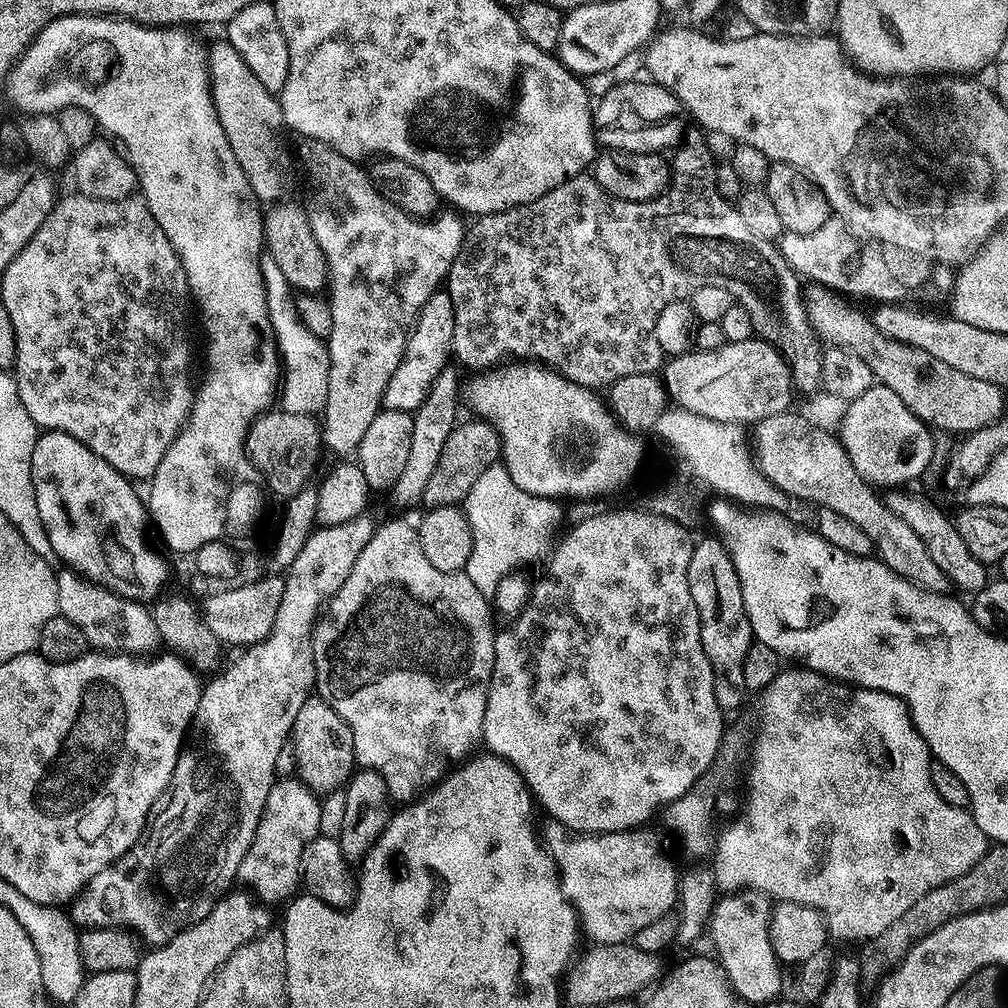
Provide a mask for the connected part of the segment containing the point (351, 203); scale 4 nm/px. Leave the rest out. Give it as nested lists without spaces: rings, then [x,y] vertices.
[[[304,140],[301,143],[300,154],[298,150],[298,160],[304,163],[304,172],[308,175],[308,204],[306,211],[310,218],[310,230],[314,238],[318,238],[318,246],[322,246],[322,254],[328,263],[328,275],[330,277],[330,293],[332,292],[332,301],[330,307],[332,310],[332,328],[328,331],[326,343],[328,346],[328,389],[326,390],[326,402],[322,409],[324,415],[324,424],[322,420],[322,444],[325,449],[328,448],[336,458],[348,458],[356,451],[356,447],[362,442],[366,430],[370,427],[370,422],[380,411],[386,394],[386,386],[390,386],[390,378],[394,378],[394,370],[404,361],[404,351],[408,341],[408,333],[412,331],[412,325],[420,316],[420,312],[426,306],[426,302],[431,296],[447,281],[448,271],[458,254],[458,250],[464,241],[466,224],[459,220],[461,217],[455,211],[441,211],[431,218],[417,218],[409,212],[402,211],[398,206],[394,206],[382,193],[373,186],[372,179],[368,177],[367,171],[363,167],[359,168],[355,159],[338,154],[332,148],[327,148],[322,142],[317,140]]]

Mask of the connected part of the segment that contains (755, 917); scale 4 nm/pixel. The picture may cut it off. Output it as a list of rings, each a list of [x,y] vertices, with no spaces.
[[[736,890],[731,894],[724,894],[720,901],[715,901],[707,923],[707,935],[712,935],[712,944],[716,947],[718,959],[724,966],[724,972],[732,982],[732,991],[739,999],[745,1000],[749,1006],[764,1004],[772,1000],[780,992],[784,984],[784,976],[780,959],[774,954],[774,946],[770,940],[770,924],[772,922],[773,905],[769,897],[757,890]]]

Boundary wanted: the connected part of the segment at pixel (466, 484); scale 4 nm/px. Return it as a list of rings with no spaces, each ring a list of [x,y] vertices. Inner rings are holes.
[[[475,418],[470,424],[461,423],[452,431],[446,442],[446,450],[442,450],[442,458],[438,458],[438,466],[426,482],[423,503],[428,508],[441,508],[442,506],[463,505],[467,500],[474,482],[490,470],[501,459],[501,436],[495,425],[483,418]]]

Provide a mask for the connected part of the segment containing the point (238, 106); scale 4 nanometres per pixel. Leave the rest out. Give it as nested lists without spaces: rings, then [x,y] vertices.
[[[226,40],[211,47],[209,72],[212,97],[219,121],[222,123],[227,141],[230,142],[234,158],[250,182],[256,199],[262,204],[283,201],[294,182],[294,154],[293,151],[291,154],[286,140],[288,130],[279,99],[266,90],[258,78],[254,78],[250,68],[242,62],[241,55]]]

